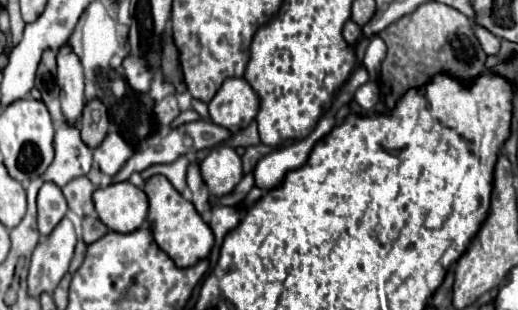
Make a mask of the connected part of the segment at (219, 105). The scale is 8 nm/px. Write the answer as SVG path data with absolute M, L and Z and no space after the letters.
M231 77L223 81L209 103L209 117L213 123L237 133L245 129L257 115L259 99L245 79Z

